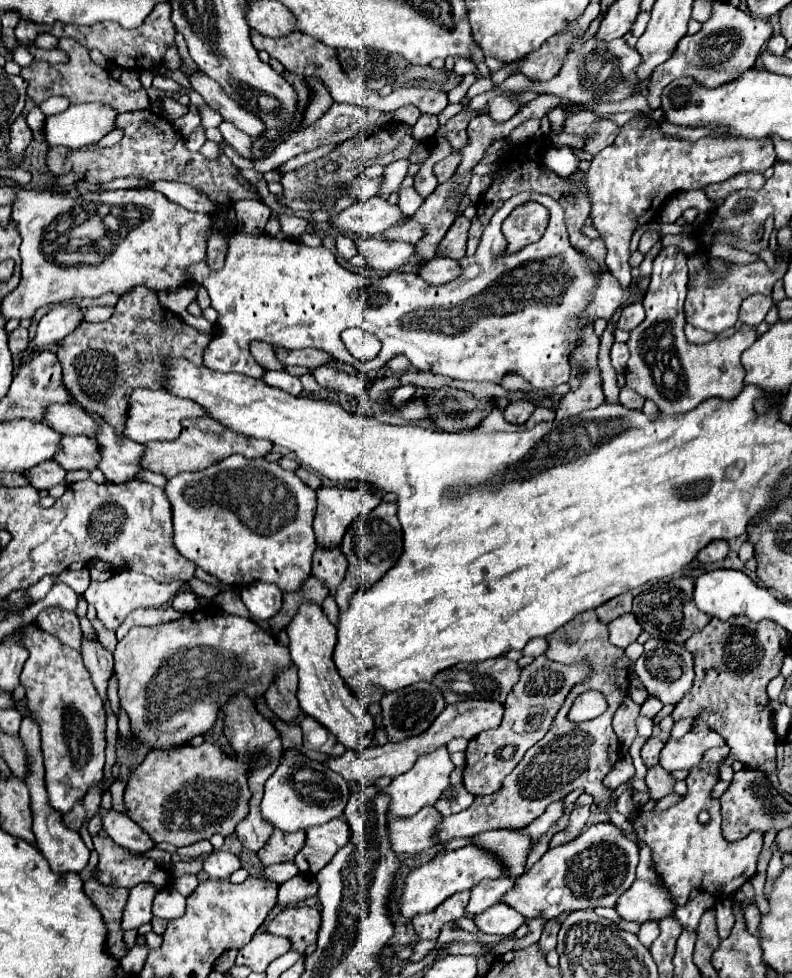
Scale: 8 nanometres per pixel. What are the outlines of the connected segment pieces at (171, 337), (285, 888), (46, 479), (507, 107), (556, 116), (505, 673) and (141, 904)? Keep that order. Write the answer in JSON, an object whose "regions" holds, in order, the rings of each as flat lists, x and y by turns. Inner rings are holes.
{"regions":[[[132,288,132,292,120,296,110,320,100,324,82,322,60,342,56,356,64,368,64,384,74,400,86,410,98,412,122,434,130,392,136,388,160,388,162,368,158,360,174,356,202,364,208,342,210,334,188,326,162,308,154,290]],[[294,876,282,884,282,892,278,896,280,906,290,906,290,904,300,904,306,898,314,896,318,892,318,884,314,878,308,876]],[[52,460,44,464,36,464,36,468,30,468,28,472,24,472,24,478,28,480,28,484,34,486,36,490,48,490,58,482,62,482,64,476,66,476,66,470]],[[502,92,500,96,496,96,488,102,488,110,490,110,492,120,506,122,520,110,520,102,514,102,516,94,518,92]],[[561,106,552,108,547,113,547,118,549,119,551,125,551,132,555,133,552,135,556,136,564,132,565,117]],[[500,656,500,658,494,658,494,660,476,662,476,664,468,664,468,662,456,664,448,670,442,670,440,678,434,678,432,684,436,684,442,690,448,704,456,704,456,702,462,702,462,700,496,700,496,702,504,702,508,692,512,690,512,686,518,682,520,672,522,672,522,668,518,666,518,662,512,662,504,656]],[[138,884,130,890,128,902,122,914,122,930,134,930,152,920,152,900,156,896,156,888,152,884]]]}

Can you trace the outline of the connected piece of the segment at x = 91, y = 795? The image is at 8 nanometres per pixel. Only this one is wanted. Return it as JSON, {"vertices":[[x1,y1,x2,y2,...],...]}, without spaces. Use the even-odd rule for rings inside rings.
{"vertices":[[102,782,88,792,88,796,84,798,84,808,88,812,88,820,94,818,98,814,98,806,100,806,100,790,102,790]]}

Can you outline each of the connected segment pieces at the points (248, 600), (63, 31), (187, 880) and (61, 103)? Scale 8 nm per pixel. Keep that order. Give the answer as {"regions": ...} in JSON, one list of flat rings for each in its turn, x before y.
{"regions":[[[252,582,242,588,242,602,250,610,254,620,268,620,272,618,282,606,282,594,274,584]],[[162,2,158,4,152,14,144,20,142,26,126,30,122,28,118,22,106,22,106,24,98,24,94,28,74,28,74,26,66,26,56,22,54,26,46,26,46,24,32,24,32,22,20,22,16,26,16,40,20,46,34,46,34,40,38,34,48,32,54,34,56,38,74,38,78,40,78,44,82,44,86,50,100,50,102,54,110,62,125,70,136,70,137,68,149,68,155,64,162,62,166,50,174,44,174,24,170,20,170,4]],[[180,876,172,882,172,888,178,890,182,896,190,896,196,890,196,886,198,886,196,876]],[[52,96,49,99,42,102,39,107,41,111,46,115,54,115,63,112,70,105,70,101,64,96]]]}

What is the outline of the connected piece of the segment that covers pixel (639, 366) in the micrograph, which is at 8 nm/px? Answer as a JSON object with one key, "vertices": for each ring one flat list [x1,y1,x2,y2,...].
{"vertices":[[666,246,654,260,650,286,644,294,646,318,630,332,630,360,626,366,626,386,642,398,652,400,664,414,684,414,708,398,732,400,742,390,744,368,740,356,750,348,758,332,742,326,730,338,712,340,710,344,690,344,684,334,684,302,688,284,688,256,676,246]]}

